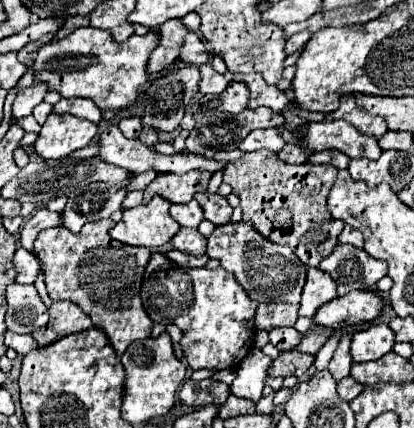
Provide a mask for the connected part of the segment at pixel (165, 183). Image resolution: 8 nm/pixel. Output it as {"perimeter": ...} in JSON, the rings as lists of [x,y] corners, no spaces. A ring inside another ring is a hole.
{"perimeter":[[[190,171],[182,177],[176,173],[158,173],[156,179],[144,189],[144,203],[150,203],[154,195],[162,195],[170,203],[188,203],[198,191],[206,191],[212,173]]]}

